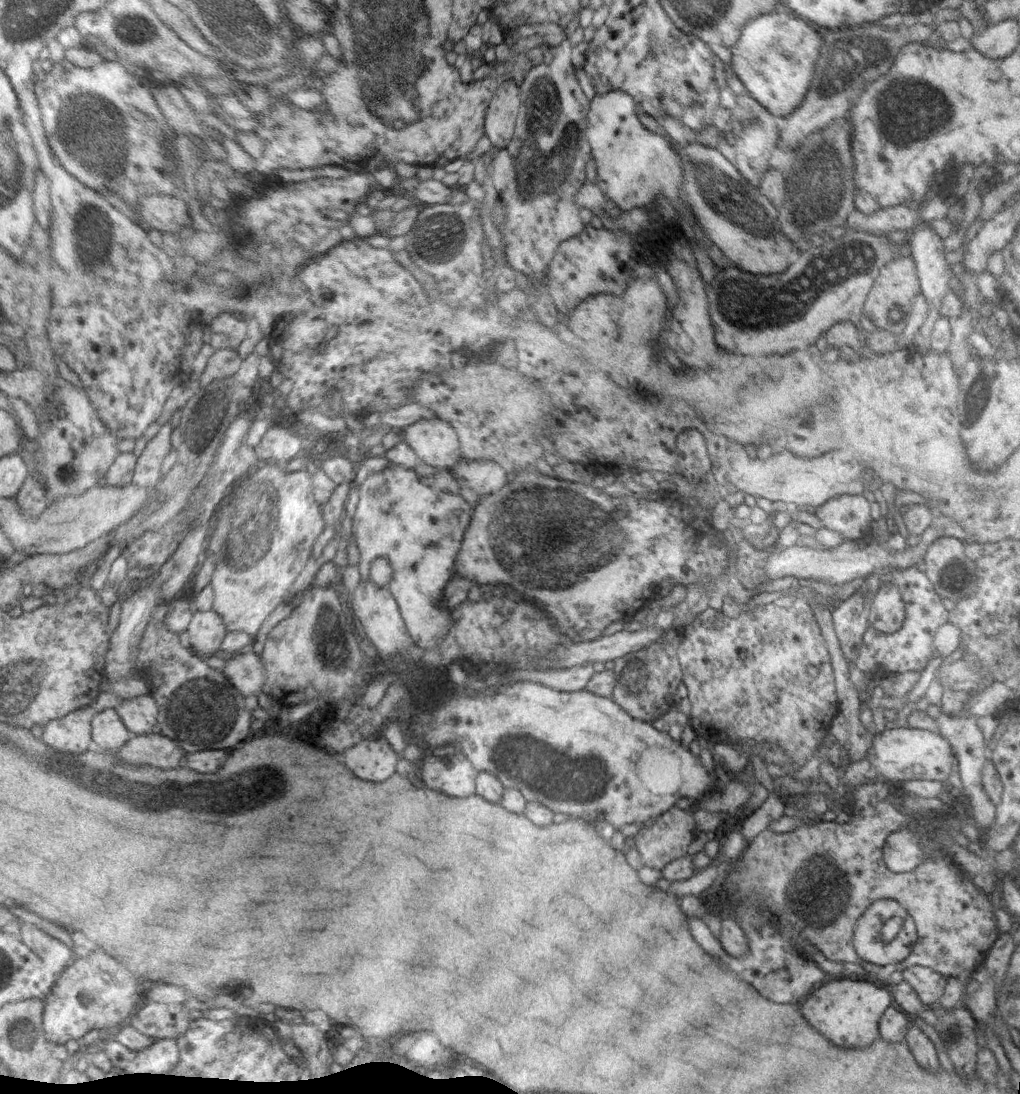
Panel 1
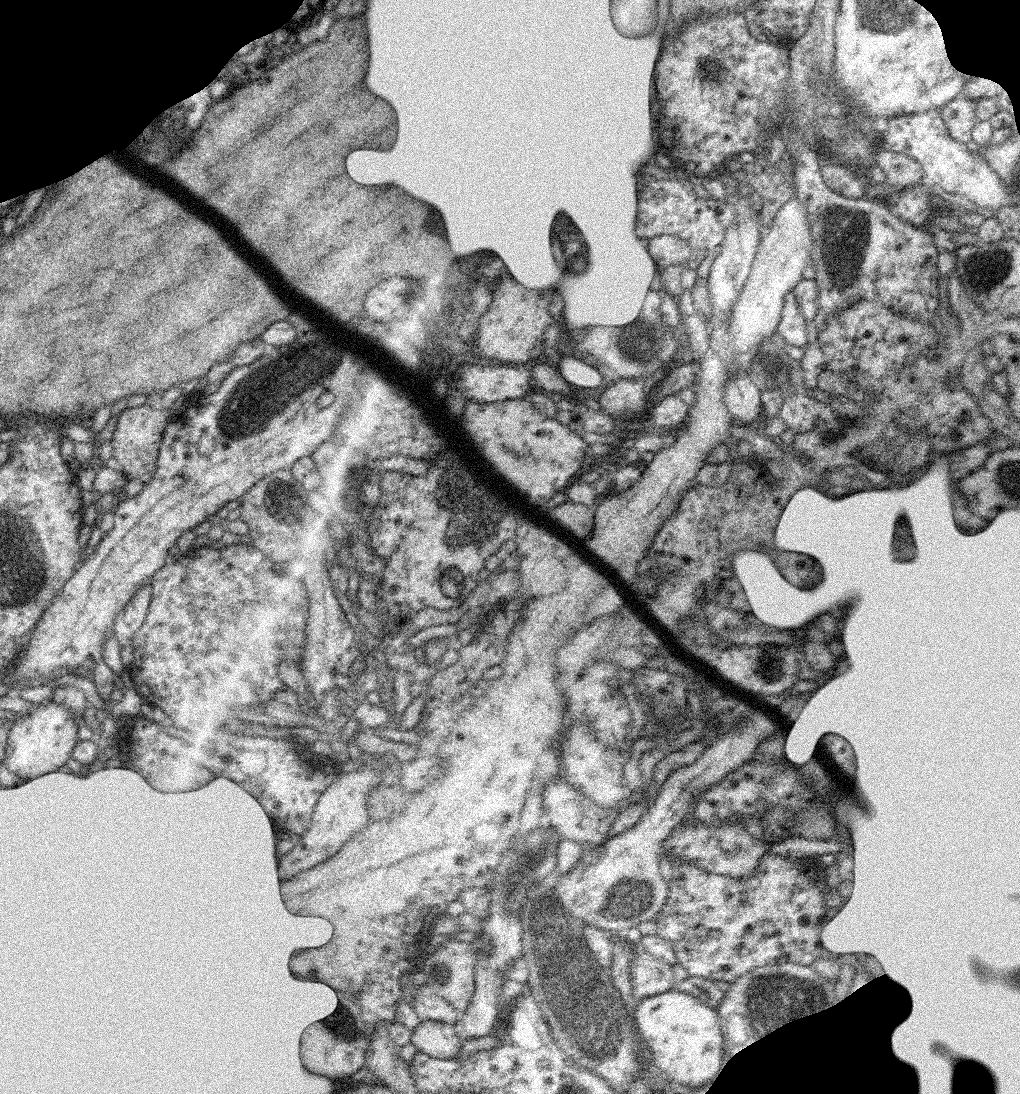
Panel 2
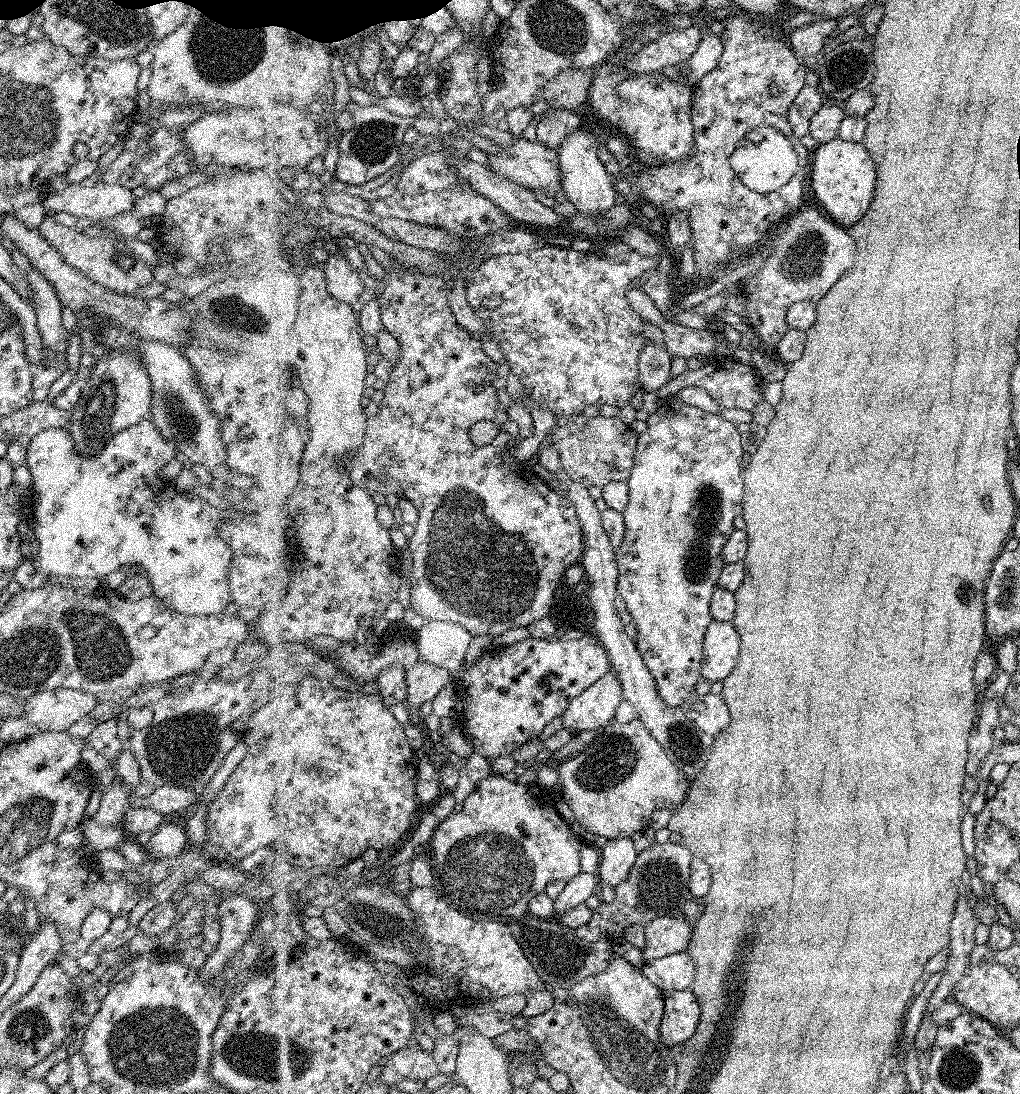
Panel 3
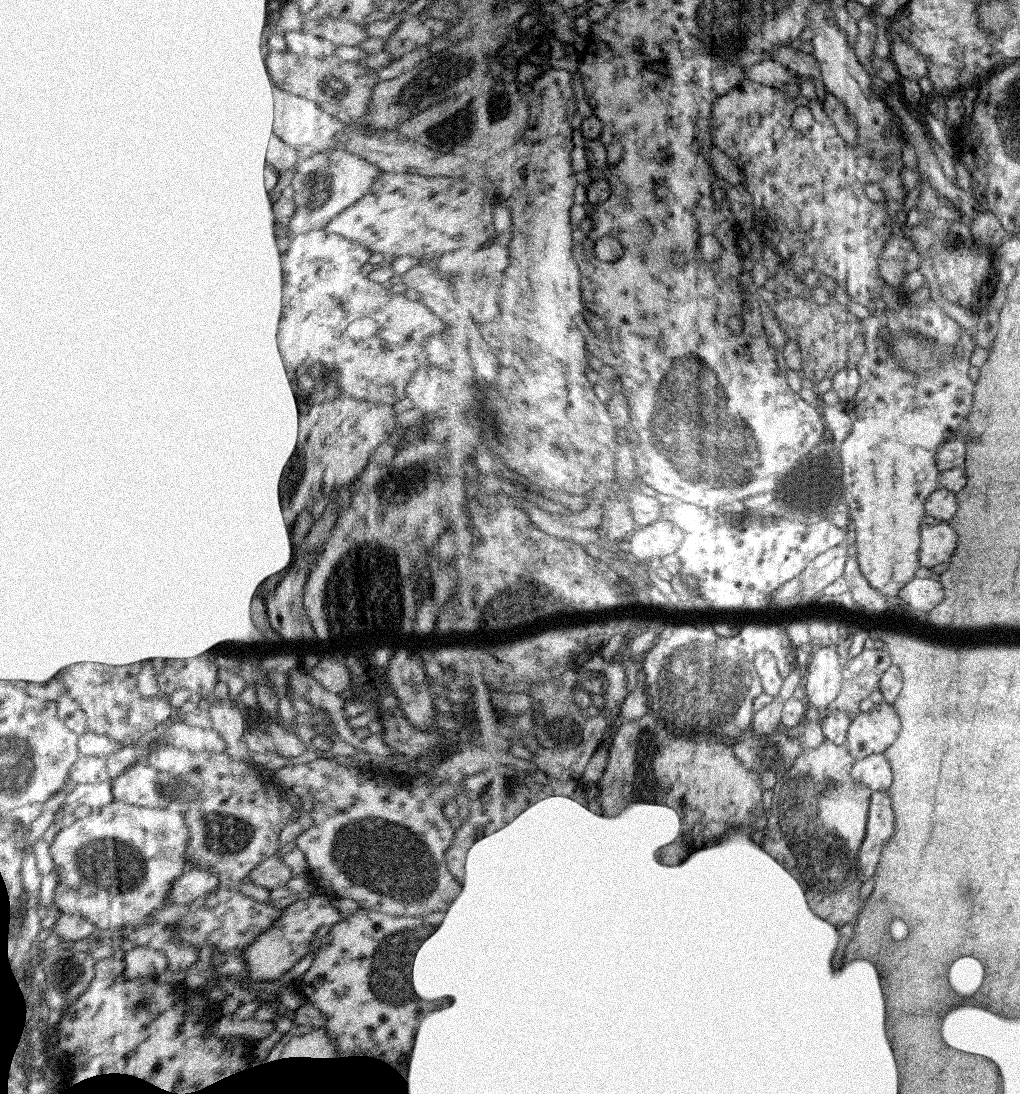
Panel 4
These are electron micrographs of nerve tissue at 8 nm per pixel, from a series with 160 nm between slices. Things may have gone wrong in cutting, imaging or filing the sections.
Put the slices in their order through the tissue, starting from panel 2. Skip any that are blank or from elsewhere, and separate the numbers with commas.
2, 1, 3, 4

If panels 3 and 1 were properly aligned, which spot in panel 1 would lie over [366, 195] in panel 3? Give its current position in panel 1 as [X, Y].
[911, 557]

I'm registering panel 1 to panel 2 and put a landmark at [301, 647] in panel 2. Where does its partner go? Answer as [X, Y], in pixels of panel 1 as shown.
[743, 593]

